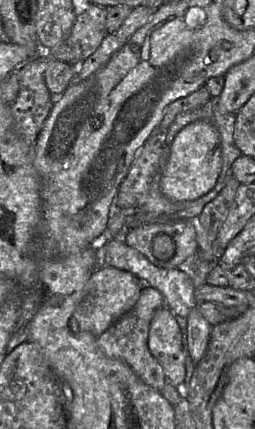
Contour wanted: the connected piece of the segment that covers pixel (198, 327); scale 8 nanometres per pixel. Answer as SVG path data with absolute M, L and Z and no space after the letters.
M197 307L190 310L186 320L187 353L194 363L198 363L207 350L213 326L201 315Z

